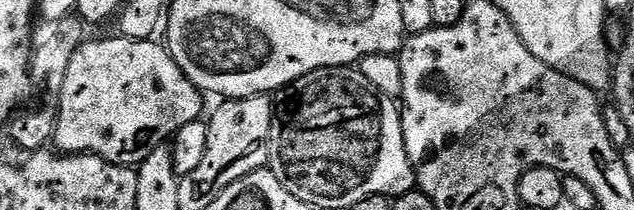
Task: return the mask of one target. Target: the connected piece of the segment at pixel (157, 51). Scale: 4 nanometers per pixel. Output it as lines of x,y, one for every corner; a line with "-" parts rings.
114,37
115,39
93,39
90,43
82,42
69,56
69,63
65,66
65,74
61,77
59,90
61,90
61,100
55,106
55,122
53,124
53,133
51,143
58,152
61,153
84,153
87,155
98,155
101,159
106,159
109,163
120,163
122,165
132,164
133,154
136,151
144,152
145,146
149,143
152,135
157,135
160,131
169,131
176,133
180,127
188,123
198,122
201,116
201,99
202,92
197,90
197,86
189,80
183,73
183,69
179,69
179,65
175,65
175,61
169,55
169,48
160,42
155,43
150,39
127,39
122,37

